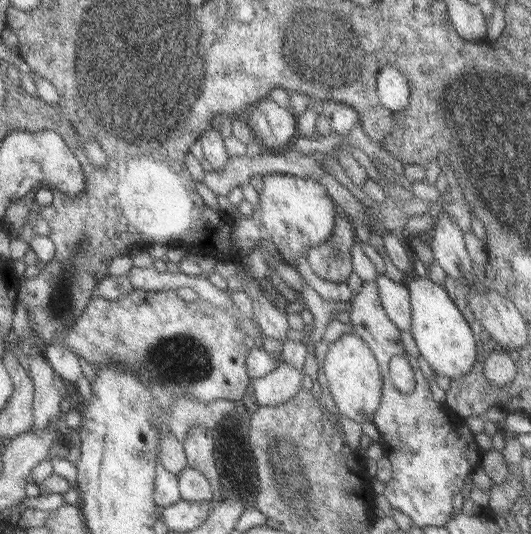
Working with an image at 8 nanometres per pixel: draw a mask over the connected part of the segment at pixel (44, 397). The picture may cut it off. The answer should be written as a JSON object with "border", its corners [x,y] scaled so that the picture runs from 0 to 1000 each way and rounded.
{"border":[[[64,652],[53,663],[55,706],[62,725],[62,753],[58,779],[62,790],[53,807],[73,807],[89,798],[89,792],[113,773],[111,753],[117,743],[100,725],[100,691],[85,676],[77,659]]]}

